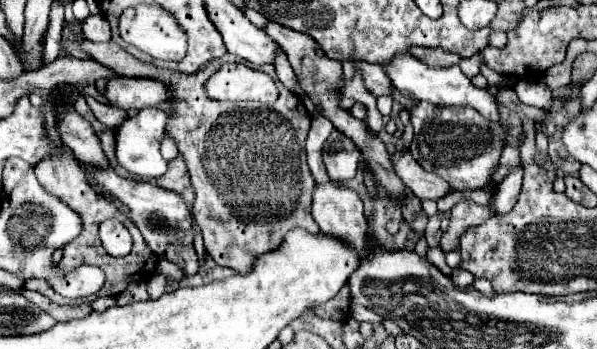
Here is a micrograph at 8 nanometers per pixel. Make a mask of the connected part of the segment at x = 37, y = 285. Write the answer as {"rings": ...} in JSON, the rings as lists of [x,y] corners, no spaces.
{"rings":[[[28,280],[24,286],[26,286],[28,290],[40,292],[40,294],[48,296],[52,302],[60,302],[60,304],[82,304],[82,302],[90,302],[90,300],[92,300],[92,296],[90,296],[90,298],[80,298],[80,300],[68,300],[68,298],[56,294],[56,290],[54,290],[46,280]]]}

